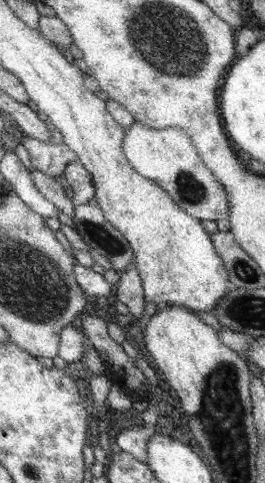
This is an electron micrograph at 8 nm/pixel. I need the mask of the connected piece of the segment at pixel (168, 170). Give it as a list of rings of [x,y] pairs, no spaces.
[[[134,121],[125,129],[124,152],[137,173],[156,182],[186,214],[202,221],[218,222],[229,218],[228,191],[202,161],[193,139],[185,130],[178,127],[150,129],[148,125]]]

